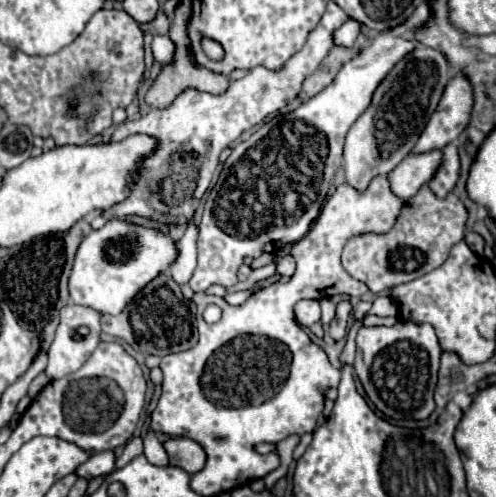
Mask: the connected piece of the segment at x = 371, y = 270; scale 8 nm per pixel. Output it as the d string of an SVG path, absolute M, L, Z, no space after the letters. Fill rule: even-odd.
M427 185L409 199L395 223L395 227L385 235L359 235L351 237L343 249L343 267L351 277L363 281L373 293L391 289L393 285L417 279L429 271L441 267L449 257L453 245L463 241L465 223L467 223L465 205L449 193L445 199L437 199Z

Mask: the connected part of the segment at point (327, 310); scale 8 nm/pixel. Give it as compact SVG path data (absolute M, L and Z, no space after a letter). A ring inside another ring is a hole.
M325 297L325 299L321 299L321 309L323 309L323 317L321 317L321 323L323 323L323 327L327 329L329 321L335 317L335 303L333 303L329 297Z

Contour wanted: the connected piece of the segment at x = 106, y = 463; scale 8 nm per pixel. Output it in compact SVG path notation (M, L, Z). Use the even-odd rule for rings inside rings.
M101 451L101 453L93 453L85 463L81 463L75 473L77 477L83 479L93 479L97 475L107 475L115 469L115 455L113 451Z

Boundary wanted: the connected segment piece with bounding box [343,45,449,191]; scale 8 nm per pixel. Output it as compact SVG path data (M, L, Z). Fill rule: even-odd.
M415 47L417 49L407 53L381 81L369 109L353 123L347 133L343 151L345 181L357 191L365 191L373 177L387 175L411 153L421 135L421 129L427 125L429 117L437 109L437 103L449 81L447 59L431 47Z

